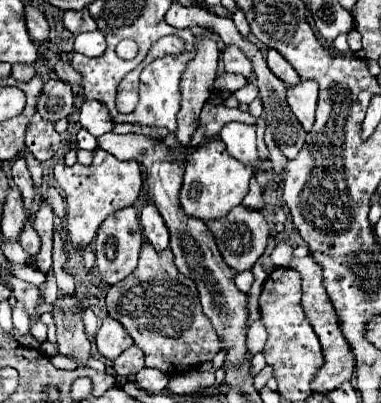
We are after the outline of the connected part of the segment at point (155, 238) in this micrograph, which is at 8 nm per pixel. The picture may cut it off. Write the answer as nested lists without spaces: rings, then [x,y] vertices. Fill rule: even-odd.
[[[152,203],[142,207],[140,225],[142,225],[144,237],[154,245],[154,249],[158,253],[168,247],[168,229],[166,229],[166,225],[162,221],[162,215],[158,213],[158,209]]]

